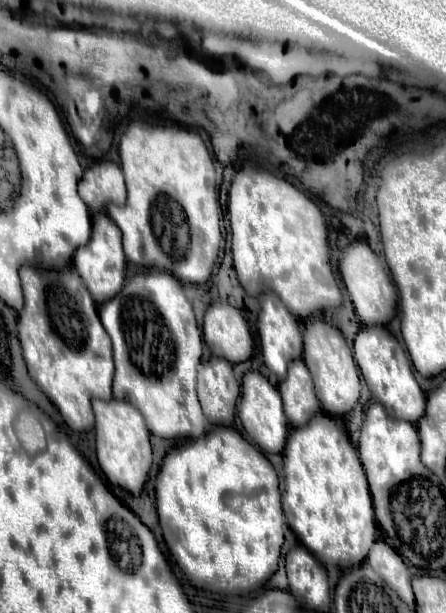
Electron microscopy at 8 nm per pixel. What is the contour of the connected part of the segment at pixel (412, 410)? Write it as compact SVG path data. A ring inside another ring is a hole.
M382 324L362 326L354 340L354 354L356 354L356 362L362 370L362 376L372 392L372 398L378 398L376 402L380 402L392 418L408 420L414 424L424 416L426 396L414 378L412 364L408 360L406 350L390 334L390 330L386 326L382 326Z

